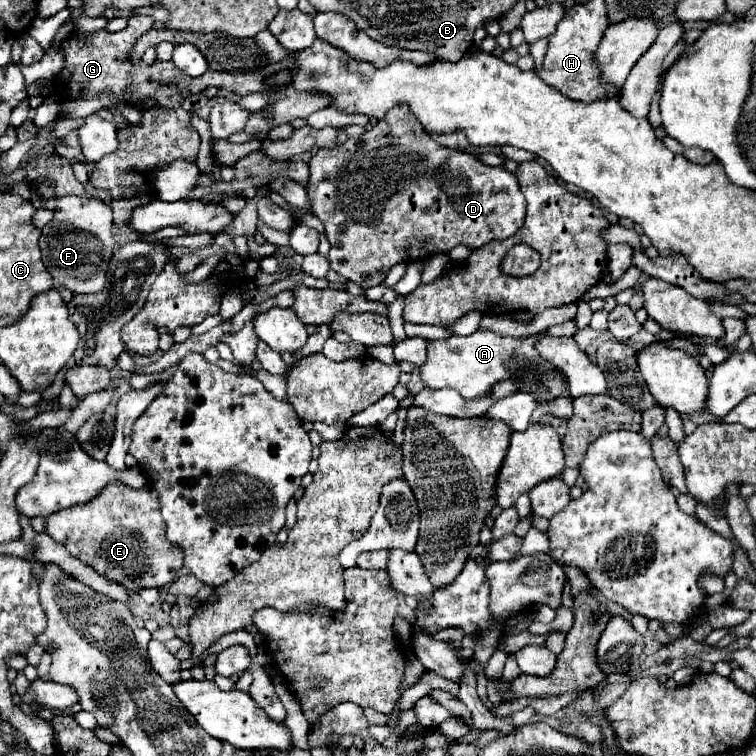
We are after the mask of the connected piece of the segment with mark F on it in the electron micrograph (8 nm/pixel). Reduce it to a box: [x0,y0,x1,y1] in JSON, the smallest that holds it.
[40,197,112,293]

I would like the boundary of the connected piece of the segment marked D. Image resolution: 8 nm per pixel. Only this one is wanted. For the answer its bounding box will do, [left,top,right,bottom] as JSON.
[308,107,526,291]

